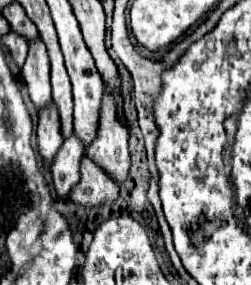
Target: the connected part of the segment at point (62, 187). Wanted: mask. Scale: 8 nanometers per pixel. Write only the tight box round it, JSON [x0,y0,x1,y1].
[52,135,82,199]

